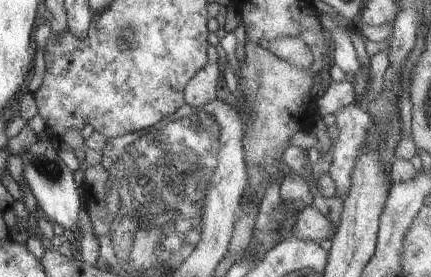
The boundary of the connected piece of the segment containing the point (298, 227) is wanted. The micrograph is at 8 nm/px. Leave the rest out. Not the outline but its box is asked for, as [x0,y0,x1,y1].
[291,206,335,243]

